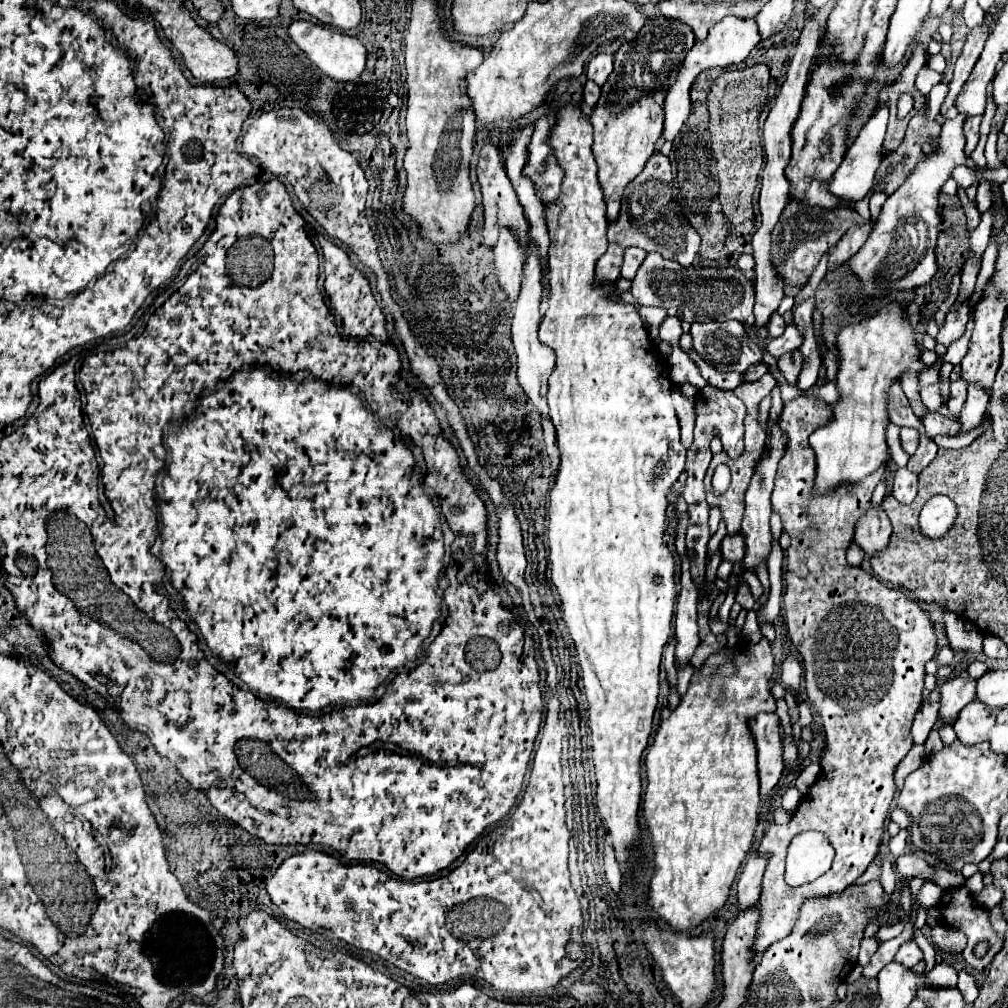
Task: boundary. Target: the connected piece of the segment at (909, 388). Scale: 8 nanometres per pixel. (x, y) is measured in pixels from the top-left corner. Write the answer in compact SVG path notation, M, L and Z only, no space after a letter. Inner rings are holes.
M905 371L903 373L903 377L901 377L901 387L903 387L903 391L905 391L905 395L909 397L909 401L911 401L911 407L913 407L913 411L915 411L915 415L921 419L923 415L925 415L925 407L921 405L921 399L919 399L919 379L917 379L917 371Z

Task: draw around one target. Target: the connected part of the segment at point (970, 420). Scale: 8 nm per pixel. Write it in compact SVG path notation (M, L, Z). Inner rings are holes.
M969 385L967 389L969 389L967 391L967 401L965 401L959 417L955 419L961 425L957 435L967 433L967 431L971 431L971 429L975 429L983 423L983 417L987 413L987 403L991 399L991 391L981 389L979 385Z

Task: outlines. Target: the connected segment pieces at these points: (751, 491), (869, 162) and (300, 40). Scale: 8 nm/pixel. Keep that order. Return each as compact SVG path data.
M775 421L775 425L771 427L771 437L769 441L769 457L765 457L765 461L761 461L761 477L757 477L753 473L751 477L751 485L745 493L745 515L741 521L741 531L745 535L745 559L743 565L745 569L755 569L761 561L767 559L769 551L771 551L771 529L769 529L769 517L771 517L771 491L773 491L773 479L775 479L775 471L777 471L777 463L781 461L783 453L785 453L785 445L787 445L787 437L781 431L779 423Z
M879 105L877 111L869 117L869 121L865 123L865 127L859 131L855 143L847 149L843 163L837 167L837 173L833 173L833 181L829 185L829 193L837 195L841 199L843 205L849 207L851 201L861 201L875 179L875 171L881 163L881 147L883 147L883 139L885 139L885 131L887 131L887 119L889 119L889 111L887 105Z
M295 21L289 27L289 35L307 53L307 57L311 59L313 65L317 65L325 75L333 77L335 81L353 81L365 69L367 49L359 43L357 37L343 35L343 33L339 33L335 29L321 27L321 25L315 25L311 21Z

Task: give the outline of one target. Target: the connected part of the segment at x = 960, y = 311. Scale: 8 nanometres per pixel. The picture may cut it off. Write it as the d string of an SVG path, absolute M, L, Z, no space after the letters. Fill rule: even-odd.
M971 295L963 303L959 303L959 305L953 303L953 307L949 309L949 313L945 317L943 327L937 333L937 343L949 347L953 341L963 337L965 325L969 321L969 301L971 301Z

